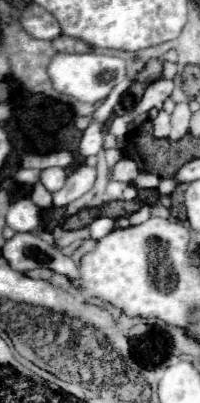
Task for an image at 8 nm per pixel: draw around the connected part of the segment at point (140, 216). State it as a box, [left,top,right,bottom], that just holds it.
[128,204,152,224]

